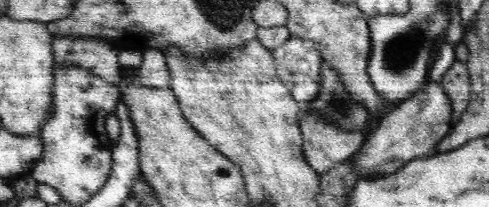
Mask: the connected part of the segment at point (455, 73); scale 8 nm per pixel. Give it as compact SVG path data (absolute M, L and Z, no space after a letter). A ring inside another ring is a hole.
M456 61L445 72L440 86L444 88L453 106L452 125L461 119L461 114L468 108L471 98L471 79L466 63Z

